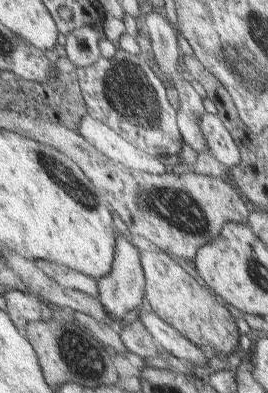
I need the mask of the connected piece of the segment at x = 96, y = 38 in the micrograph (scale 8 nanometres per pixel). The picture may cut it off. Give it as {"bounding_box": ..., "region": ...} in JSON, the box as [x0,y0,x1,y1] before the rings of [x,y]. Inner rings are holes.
{"bounding_box":[65,22,108,67],"region":[[[103,22],[77,28],[68,35],[65,52],[75,66],[90,67],[102,57],[102,40],[108,40]]]}

